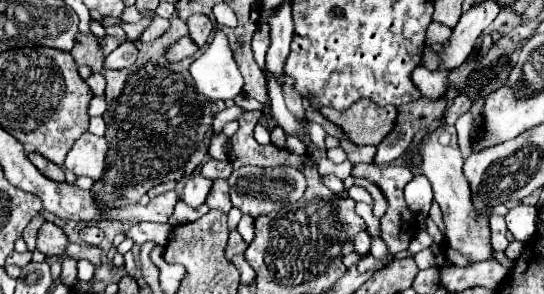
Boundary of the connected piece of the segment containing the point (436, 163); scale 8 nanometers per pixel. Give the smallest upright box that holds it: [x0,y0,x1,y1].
[406,125,508,265]

